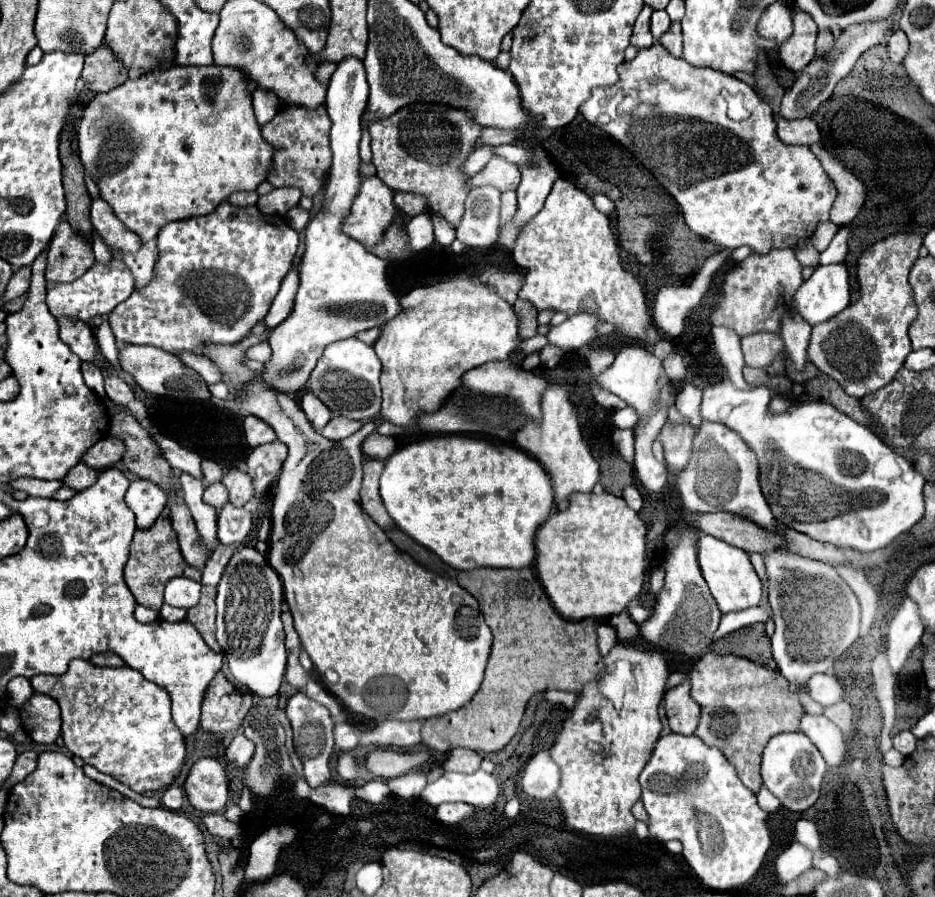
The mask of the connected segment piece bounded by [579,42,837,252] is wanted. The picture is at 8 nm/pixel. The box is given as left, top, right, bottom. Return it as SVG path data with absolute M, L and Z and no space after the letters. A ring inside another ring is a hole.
M659 42L653 44L653 48L639 50L637 58L623 62L617 72L619 82L609 88L597 88L591 98L581 104L579 112L589 124L607 132L653 172L663 188L677 200L691 232L721 248L733 250L751 246L753 252L769 252L771 248L795 246L799 238L813 234L817 222L829 218L831 204L837 196L833 182L807 146L787 146L779 142L769 104L765 104L749 84L711 68L695 68L671 56ZM739 94L745 94L745 110L749 110L749 116L733 120L727 116L727 96L735 98ZM601 116L607 116L605 124L601 124Z

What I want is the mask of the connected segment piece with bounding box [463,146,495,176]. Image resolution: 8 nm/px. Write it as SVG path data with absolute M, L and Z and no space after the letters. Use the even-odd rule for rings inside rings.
M483 146L483 148L477 148L469 158L467 158L467 162L463 164L463 172L467 172L469 176L473 176L473 174L477 174L491 158L493 158L495 154L493 154L493 146Z

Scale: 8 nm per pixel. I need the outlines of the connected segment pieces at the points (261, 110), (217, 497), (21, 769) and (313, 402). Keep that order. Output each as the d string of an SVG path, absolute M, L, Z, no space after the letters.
M259 88L259 92L253 92L253 108L255 108L255 118L263 126L269 122L277 110L279 110L279 98L271 90Z
M215 482L215 484L207 486L207 490L205 490L205 494L203 494L203 502L219 510L223 504L227 504L227 502L229 502L227 488L225 488L221 482Z
M27 750L27 752L19 754L17 760L15 760L15 766L13 766L13 770L11 770L11 776L9 776L9 780L5 782L3 788L9 790L9 788L13 788L17 782L25 780L25 778L35 770L35 766L37 766L37 754L35 754L35 752Z
M305 390L301 394L301 410L305 412L307 420L311 422L311 426L315 430L321 430L329 420L331 420L331 412L321 404L319 398L315 398L309 390Z

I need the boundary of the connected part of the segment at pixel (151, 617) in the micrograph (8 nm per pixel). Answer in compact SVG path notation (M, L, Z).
M137 604L137 608L135 608L135 618L139 620L139 622L155 622L157 618L159 618L159 612L155 612L155 610L151 610L151 608L147 608L147 606L141 606L141 604Z

